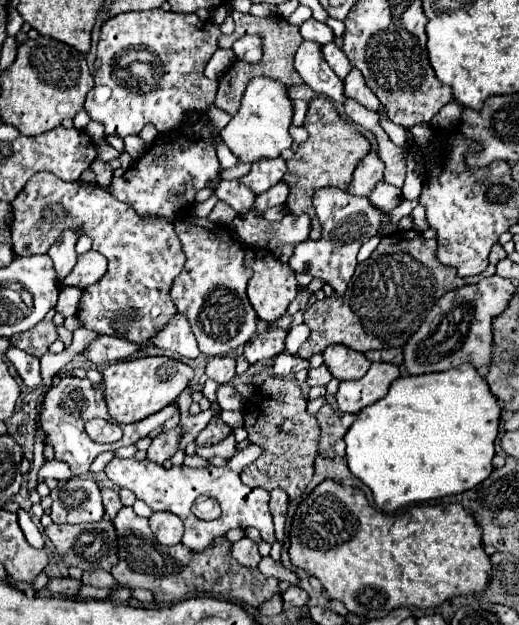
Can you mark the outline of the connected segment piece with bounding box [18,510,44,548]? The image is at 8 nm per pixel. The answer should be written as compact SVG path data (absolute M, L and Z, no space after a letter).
M26 510L18 512L18 522L20 522L20 528L22 528L28 544L34 546L34 548L44 548L44 538L42 538L40 530L36 528L36 524L30 520L30 516L28 516Z

